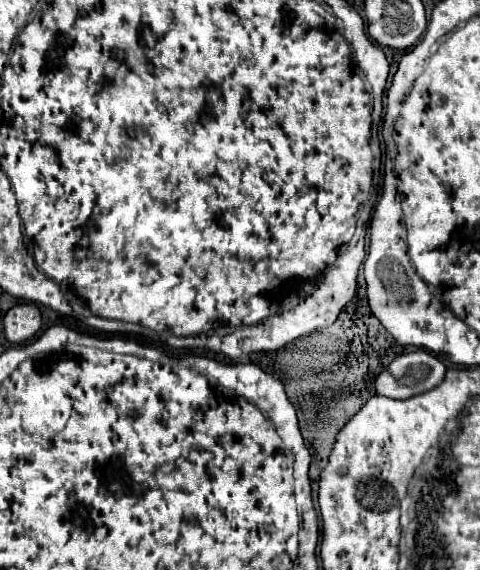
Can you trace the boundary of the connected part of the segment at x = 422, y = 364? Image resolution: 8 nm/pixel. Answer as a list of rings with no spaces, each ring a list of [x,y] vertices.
[[[416,350],[398,356],[378,378],[376,392],[388,398],[406,400],[438,386],[446,376],[446,366],[430,352]]]

